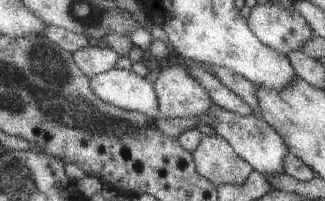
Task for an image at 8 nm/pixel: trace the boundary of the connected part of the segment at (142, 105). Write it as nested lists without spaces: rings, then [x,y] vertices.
[[[113,68],[91,78],[93,91],[105,103],[122,107],[127,111],[144,113],[151,119],[163,117],[157,88],[149,79],[132,70]]]

